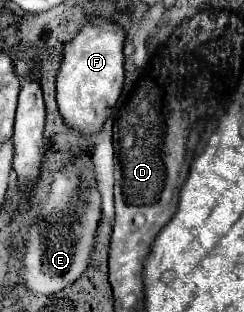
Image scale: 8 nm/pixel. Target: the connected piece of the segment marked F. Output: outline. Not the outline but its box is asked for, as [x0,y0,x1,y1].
[56,19,124,135]

